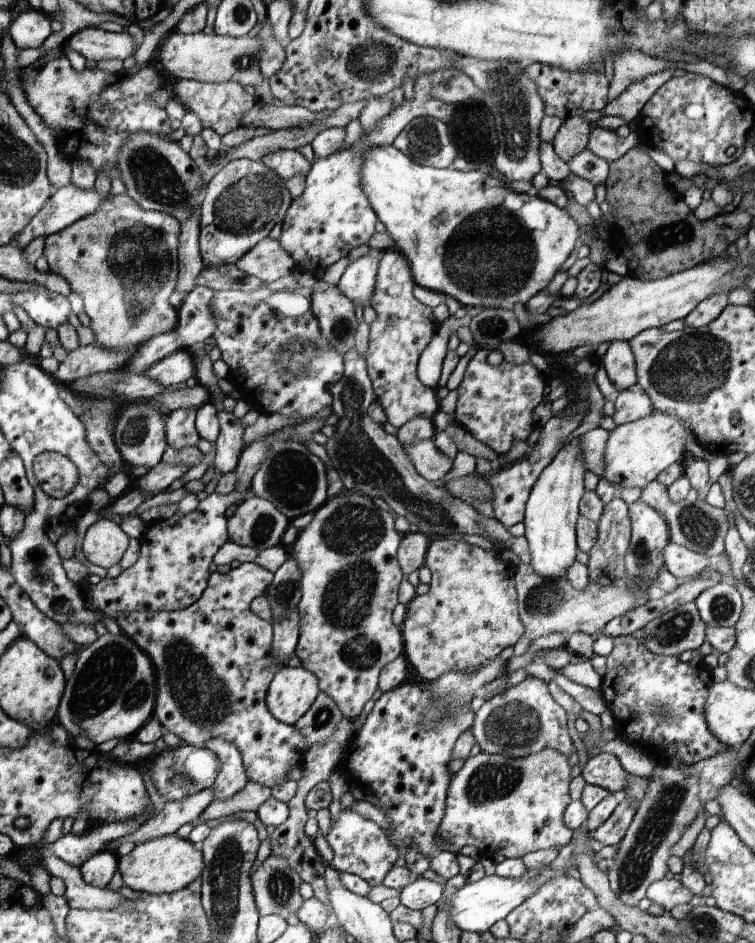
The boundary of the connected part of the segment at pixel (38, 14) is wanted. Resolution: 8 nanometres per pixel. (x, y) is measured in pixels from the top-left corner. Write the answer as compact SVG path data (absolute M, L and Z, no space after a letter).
M30 8L10 23L8 34L19 51L40 48L44 40L53 33L50 29L51 21L52 17L44 10Z

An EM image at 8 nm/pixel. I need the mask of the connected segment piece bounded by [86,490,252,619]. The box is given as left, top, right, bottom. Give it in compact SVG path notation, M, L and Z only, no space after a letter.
M234 490L226 496L213 492L199 501L194 512L177 512L163 522L152 524L139 538L138 561L123 570L120 576L105 578L98 584L91 585L86 599L90 600L94 610L111 619L134 611L173 611L195 603L203 595L204 588L207 588L212 558L230 539L227 535L226 511L236 504L242 504L250 496L250 491L240 494L238 490Z

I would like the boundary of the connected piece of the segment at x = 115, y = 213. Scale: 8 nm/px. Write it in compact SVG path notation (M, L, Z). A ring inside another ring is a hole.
M111 195L102 200L102 204L90 214L84 216L67 226L60 232L51 234L45 238L45 247L43 255L49 264L49 270L54 274L63 276L70 284L71 290L77 292L82 297L84 303L84 312L90 318L90 328L94 332L95 344L104 346L110 352L132 352L142 347L144 342L150 340L153 336L162 336L162 334L172 331L179 322L180 306L172 304L172 296L176 296L176 288L179 286L180 278L180 239L183 236L183 222L180 222L173 214L162 211L148 211L142 208L136 200L130 195Z

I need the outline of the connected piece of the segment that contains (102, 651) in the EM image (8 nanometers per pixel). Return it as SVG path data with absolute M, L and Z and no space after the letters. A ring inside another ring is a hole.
M106 633L99 636L96 642L81 648L78 660L74 665L72 676L68 678L62 702L60 702L57 722L72 736L85 736L95 745L117 738L131 740L134 734L154 716L156 702L156 678L152 664L143 649L126 633L114 635Z

